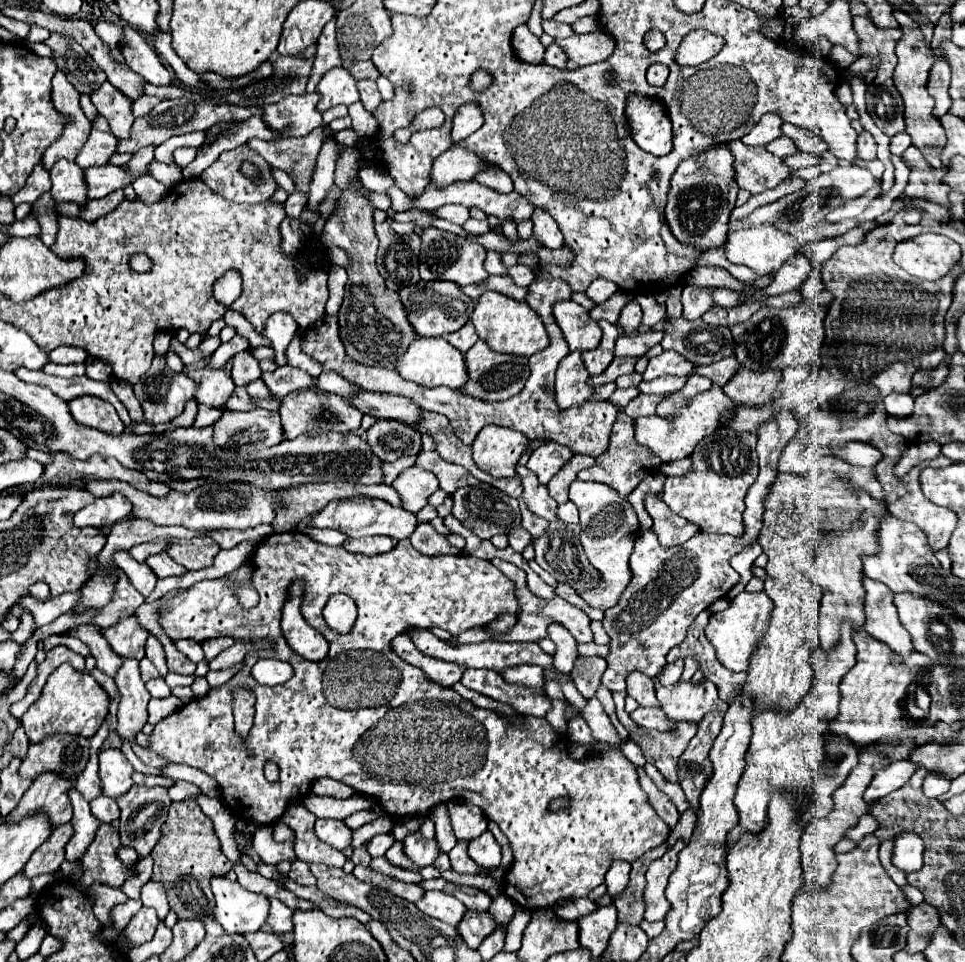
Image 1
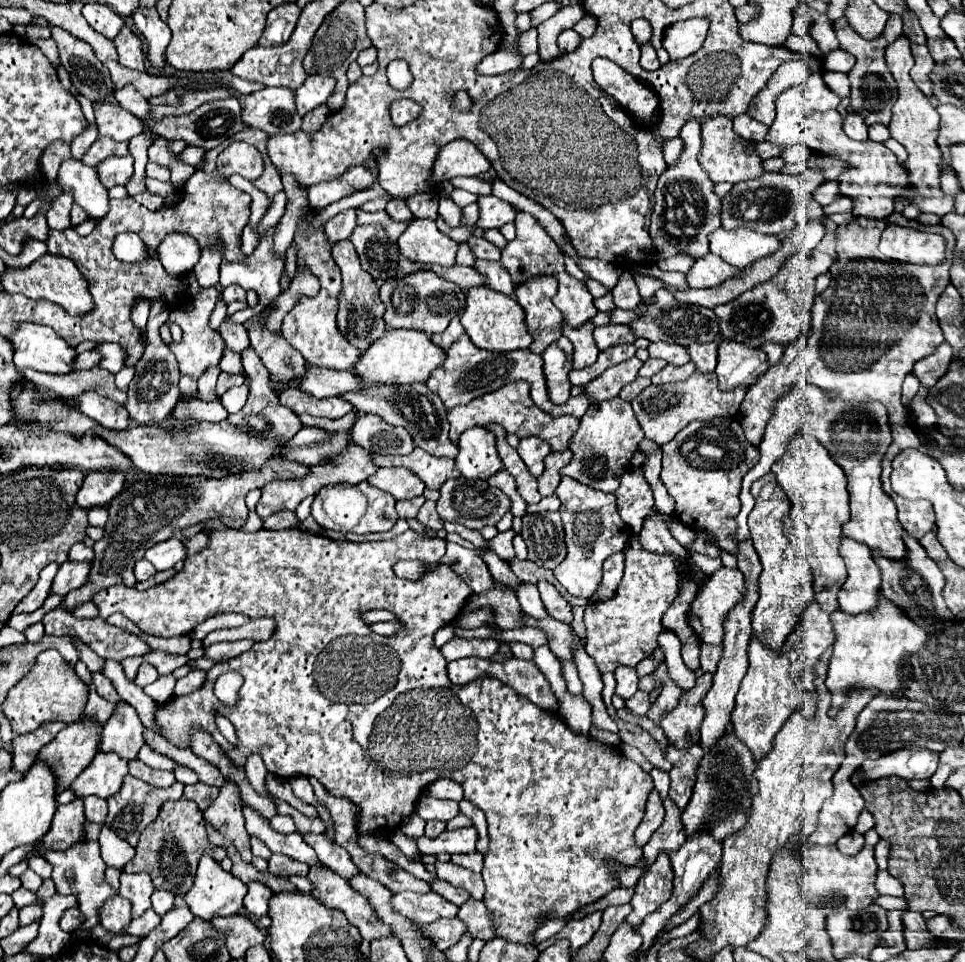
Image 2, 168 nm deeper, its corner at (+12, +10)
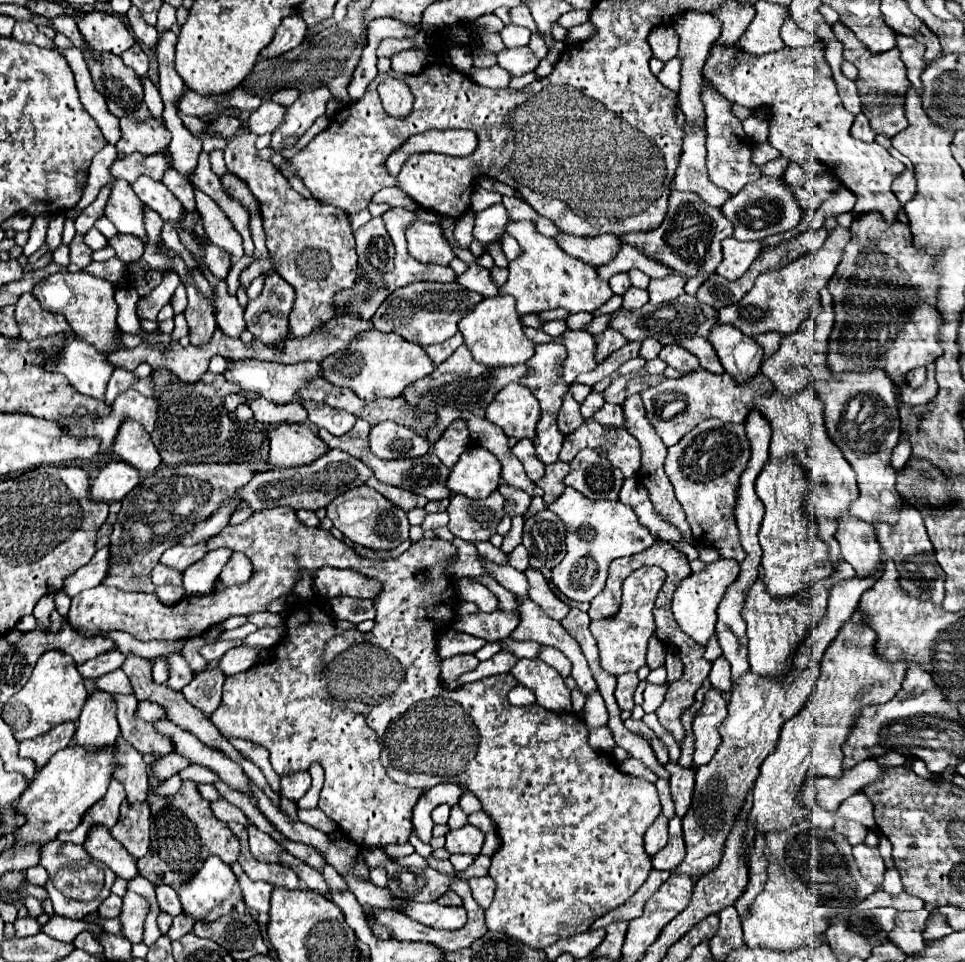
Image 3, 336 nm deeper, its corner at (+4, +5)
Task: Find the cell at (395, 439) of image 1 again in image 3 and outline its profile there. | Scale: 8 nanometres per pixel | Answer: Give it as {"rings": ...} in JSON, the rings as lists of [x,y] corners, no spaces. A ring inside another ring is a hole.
{"rings":[[[381,422],[369,432],[369,448],[379,458],[401,460],[425,456],[429,452],[429,442],[395,422]]]}

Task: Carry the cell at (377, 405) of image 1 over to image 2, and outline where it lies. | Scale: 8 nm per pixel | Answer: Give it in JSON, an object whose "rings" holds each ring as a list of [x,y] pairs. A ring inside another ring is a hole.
{"rings":[[[309,367],[305,371],[305,379],[301,383],[289,383],[289,387],[297,387],[309,395],[319,399],[343,395],[347,391],[359,391],[361,383],[349,371],[327,371],[325,367]]]}

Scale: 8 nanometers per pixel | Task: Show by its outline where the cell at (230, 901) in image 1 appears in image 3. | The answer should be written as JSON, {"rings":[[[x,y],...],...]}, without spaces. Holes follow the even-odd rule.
{"rings":[[[209,856],[201,872],[197,872],[197,876],[179,890],[179,900],[183,904],[183,912],[187,912],[195,920],[207,922],[207,920],[217,920],[219,916],[229,914],[243,900],[243,892],[231,868],[225,862],[221,862],[219,856]]]}

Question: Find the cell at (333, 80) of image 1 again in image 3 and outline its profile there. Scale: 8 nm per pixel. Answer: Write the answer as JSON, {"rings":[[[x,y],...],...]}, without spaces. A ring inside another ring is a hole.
{"rings":[[[315,88],[309,92],[303,92],[289,108],[285,114],[285,122],[281,124],[281,128],[277,128],[277,132],[273,134],[271,140],[271,148],[273,150],[281,150],[281,140],[285,136],[303,136],[313,122],[325,114],[325,106],[331,100],[331,92],[329,88]]]}

